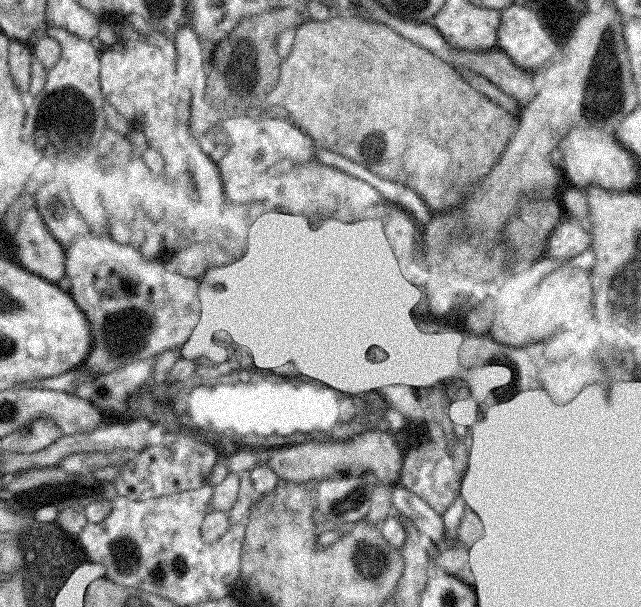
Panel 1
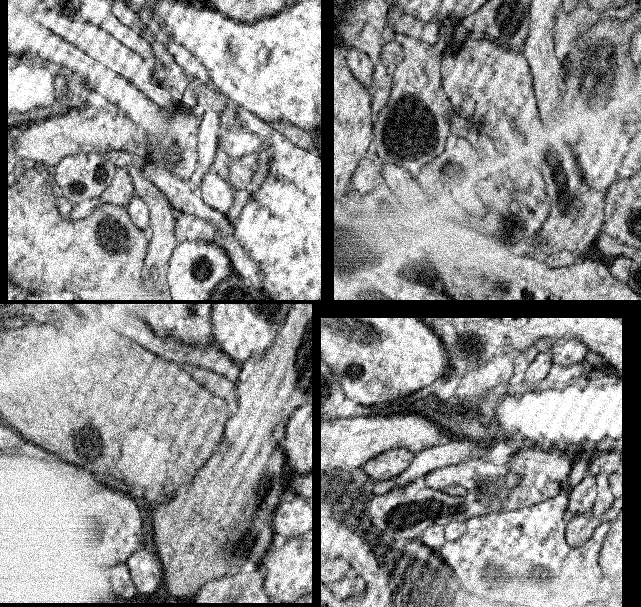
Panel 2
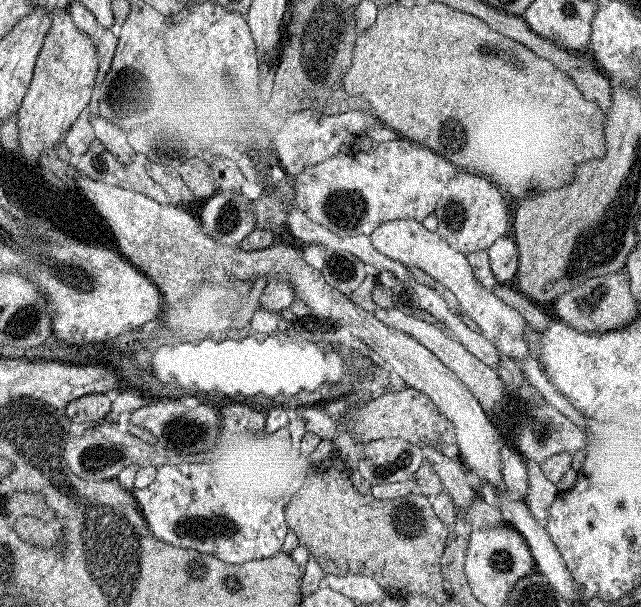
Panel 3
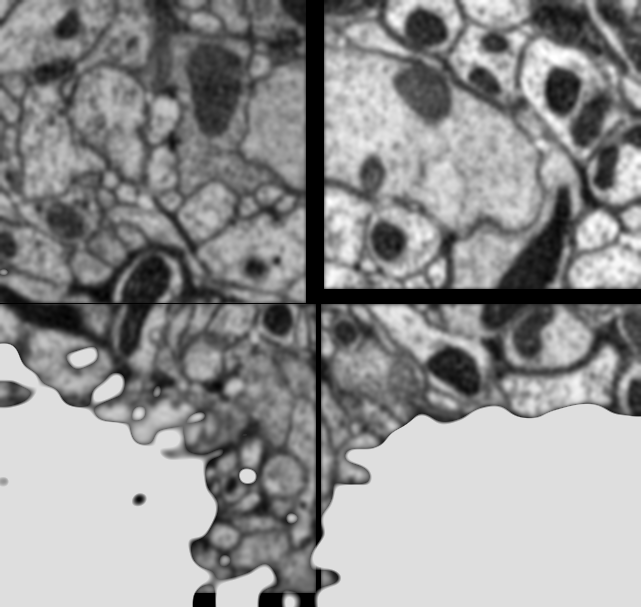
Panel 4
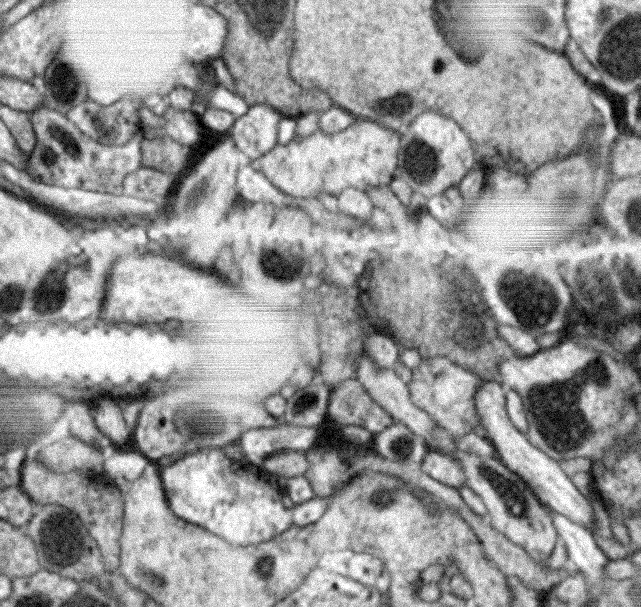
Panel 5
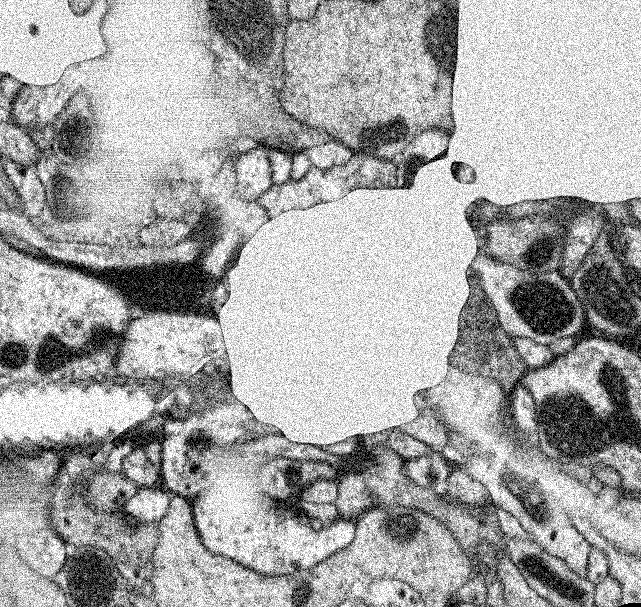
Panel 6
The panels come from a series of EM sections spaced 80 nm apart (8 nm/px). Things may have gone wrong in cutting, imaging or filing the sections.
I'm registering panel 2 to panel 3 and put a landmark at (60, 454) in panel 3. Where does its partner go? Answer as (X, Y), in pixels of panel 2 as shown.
(367, 513)

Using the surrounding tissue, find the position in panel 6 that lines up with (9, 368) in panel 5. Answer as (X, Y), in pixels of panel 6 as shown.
(13, 429)

